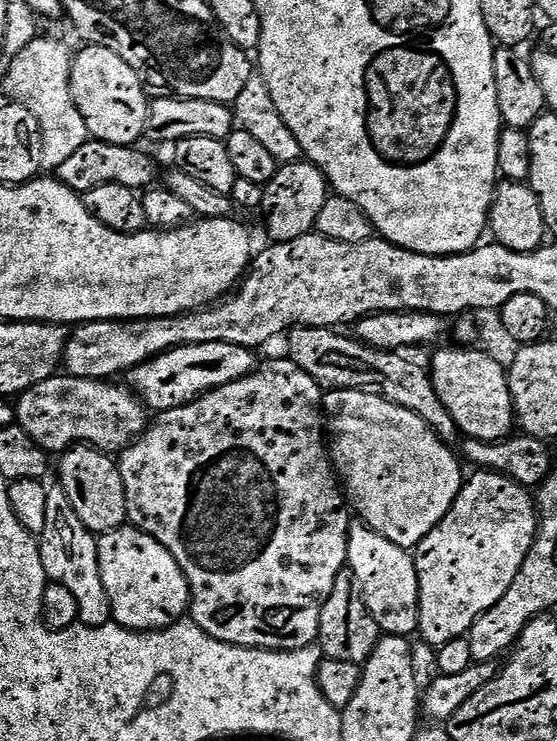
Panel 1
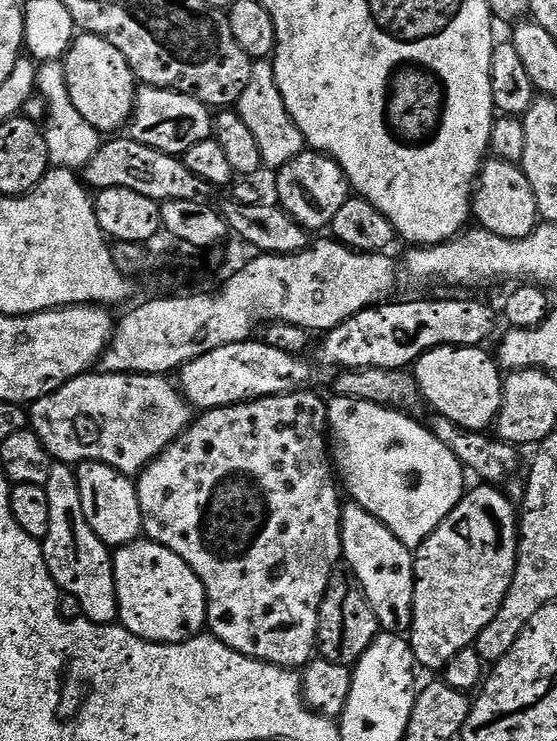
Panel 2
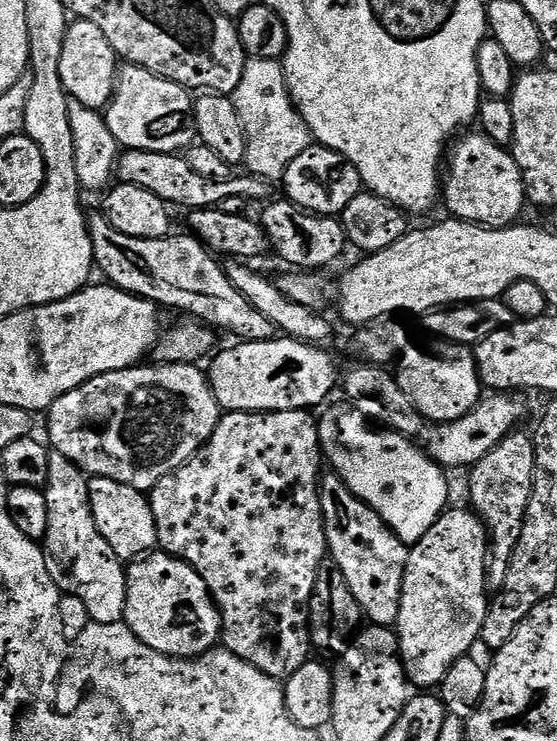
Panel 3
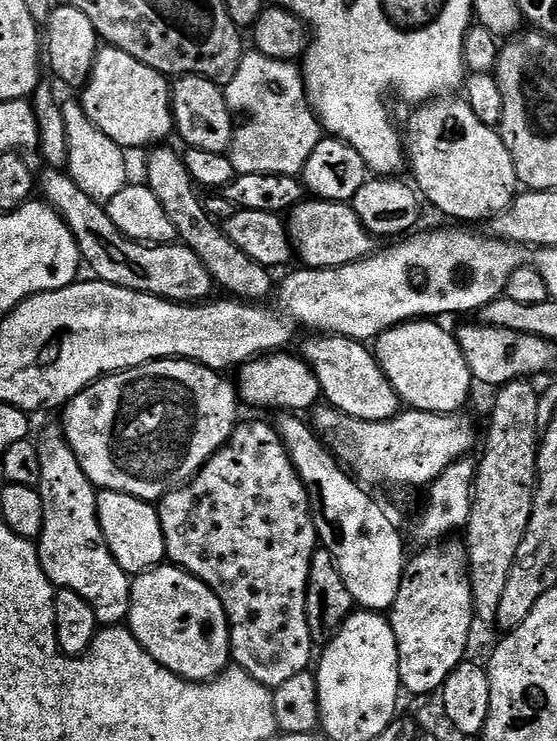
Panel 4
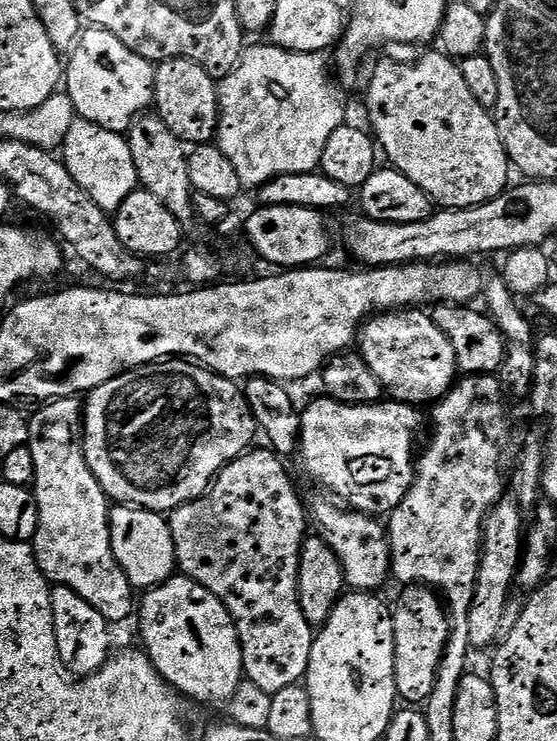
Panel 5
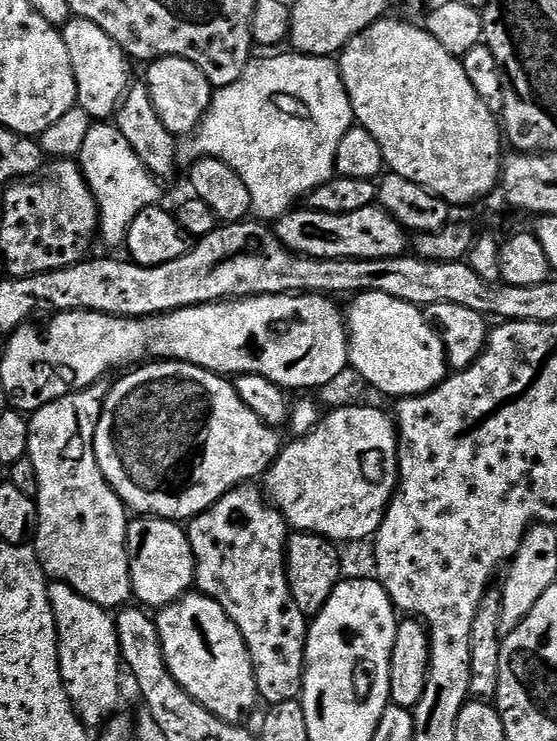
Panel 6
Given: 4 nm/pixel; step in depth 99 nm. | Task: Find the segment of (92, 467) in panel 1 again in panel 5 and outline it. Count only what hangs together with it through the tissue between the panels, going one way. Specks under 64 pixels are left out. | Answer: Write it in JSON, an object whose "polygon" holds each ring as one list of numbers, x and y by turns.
{"polygon":[[116,506,109,513,110,536,114,556,133,589,147,590,165,584,177,575,176,546,167,519,159,512,145,508]]}

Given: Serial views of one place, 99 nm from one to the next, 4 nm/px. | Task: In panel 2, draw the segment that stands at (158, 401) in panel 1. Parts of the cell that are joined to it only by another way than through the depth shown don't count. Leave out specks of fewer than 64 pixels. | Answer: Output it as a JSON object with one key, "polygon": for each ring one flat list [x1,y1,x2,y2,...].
{"polygon":[[253,338,241,344,218,346,218,350,210,350,210,354,194,358,194,362,186,362,178,370,178,387,196,410,244,404,247,400,303,389,312,376,312,368,304,359,303,355,291,356]]}

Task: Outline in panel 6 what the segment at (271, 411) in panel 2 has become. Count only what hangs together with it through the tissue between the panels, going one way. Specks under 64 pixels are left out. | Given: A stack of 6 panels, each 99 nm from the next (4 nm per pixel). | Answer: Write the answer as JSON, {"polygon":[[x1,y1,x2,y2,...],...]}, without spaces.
{"polygon":[[247,483,233,488,212,508,187,521,186,531,196,563,195,587,218,602,230,614,234,626,238,626,252,659,261,701,271,706,297,699,304,691,304,648,308,644,309,621,298,610,288,585,288,522,259,487,252,487,256,486]]}

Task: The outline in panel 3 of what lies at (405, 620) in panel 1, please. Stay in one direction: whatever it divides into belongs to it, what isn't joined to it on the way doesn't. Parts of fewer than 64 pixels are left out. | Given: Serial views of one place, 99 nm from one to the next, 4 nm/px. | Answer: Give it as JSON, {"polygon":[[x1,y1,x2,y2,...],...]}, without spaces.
{"polygon":[[329,474,321,479,320,501,322,502,324,529,328,539,330,559,342,570,342,574,346,574,346,582,350,582,350,590,354,590,354,598,358,598,358,606,373,625,395,625,402,602,402,582,409,549,388,529,386,522,382,522,382,518,378,518,374,509,366,506,350,489,344,487,340,476]]}

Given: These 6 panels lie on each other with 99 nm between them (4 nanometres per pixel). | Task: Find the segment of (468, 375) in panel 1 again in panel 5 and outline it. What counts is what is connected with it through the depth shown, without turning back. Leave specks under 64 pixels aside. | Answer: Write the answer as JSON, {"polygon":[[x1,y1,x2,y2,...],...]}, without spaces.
{"polygon":[[393,310,373,315,358,333,358,352,366,366,374,370,374,378,378,378,385,393,401,404,425,406,439,402,458,380,454,346,450,346,444,331,424,310]]}

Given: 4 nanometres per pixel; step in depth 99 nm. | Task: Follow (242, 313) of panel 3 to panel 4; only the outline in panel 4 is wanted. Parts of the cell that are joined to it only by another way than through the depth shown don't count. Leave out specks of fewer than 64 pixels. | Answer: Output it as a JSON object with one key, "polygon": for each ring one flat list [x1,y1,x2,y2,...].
{"polygon":[[49,167,47,171,39,173,39,191,44,191,43,199,63,218,66,226,70,226,70,234,74,234,74,242,78,242,81,261,92,267,91,275,95,279,126,290,160,296,175,304,199,304,213,295,212,278,194,250,179,242,139,244,126,238,118,226,110,222,107,207,101,201,90,198,90,194,86,194,86,190,82,190,67,171,54,167]]}

